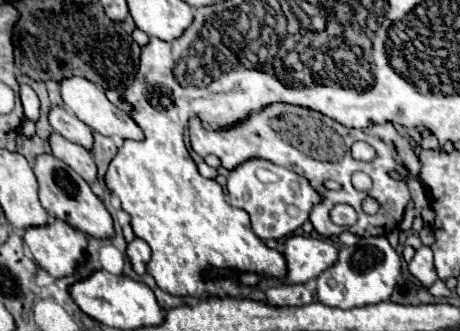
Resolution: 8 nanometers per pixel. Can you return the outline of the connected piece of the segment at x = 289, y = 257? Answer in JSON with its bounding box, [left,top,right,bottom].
[275,236,337,284]

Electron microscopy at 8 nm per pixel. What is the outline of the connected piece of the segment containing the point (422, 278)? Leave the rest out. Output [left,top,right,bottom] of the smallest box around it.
[409,246,437,288]

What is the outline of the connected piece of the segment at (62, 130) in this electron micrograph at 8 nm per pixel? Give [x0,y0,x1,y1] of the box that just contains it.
[49,106,93,150]

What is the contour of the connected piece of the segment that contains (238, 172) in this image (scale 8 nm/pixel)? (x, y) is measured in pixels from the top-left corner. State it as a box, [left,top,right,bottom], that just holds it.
[227,160,321,240]

